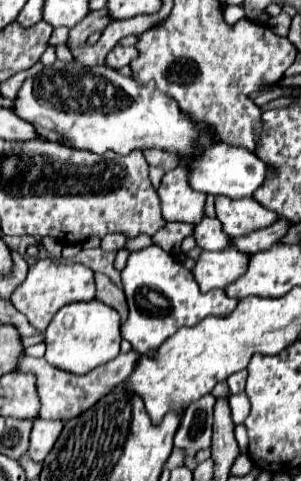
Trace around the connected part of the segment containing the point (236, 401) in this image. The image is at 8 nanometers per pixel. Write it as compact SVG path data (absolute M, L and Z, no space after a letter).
M237 393L229 397L229 405L231 405L231 415L233 415L233 423L239 425L245 421L247 413L249 413L249 399L245 393Z

